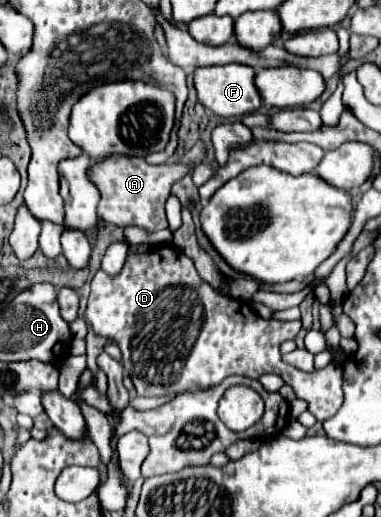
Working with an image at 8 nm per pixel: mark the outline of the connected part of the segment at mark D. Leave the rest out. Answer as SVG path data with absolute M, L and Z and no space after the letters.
M162 245L148 253L140 253L138 259L126 259L118 275L108 275L102 269L92 279L92 293L84 319L92 325L96 335L108 337L118 343L122 351L124 369L130 375L138 395L164 395L172 391L186 391L192 387L220 385L230 375L244 375L258 379L264 373L276 373L288 383L298 399L308 401L308 409L318 421L330 419L342 405L342 367L328 363L326 369L314 369L312 373L300 371L280 357L280 343L294 339L300 329L300 321L276 321L262 319L252 313L248 301L236 301L226 293L218 293L204 279L200 279L192 259L180 249L174 253L174 245Z

